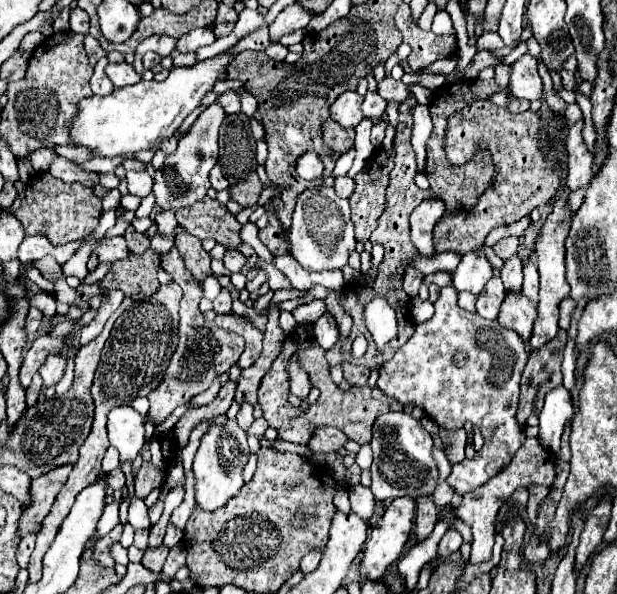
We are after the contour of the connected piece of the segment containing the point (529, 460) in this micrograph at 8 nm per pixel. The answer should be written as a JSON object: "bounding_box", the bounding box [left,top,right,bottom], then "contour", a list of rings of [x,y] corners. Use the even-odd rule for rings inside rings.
{"bounding_box":[456,438,556,564],"contour":[[[526,438],[526,442],[520,446],[520,450],[516,452],[516,456],[512,458],[512,462],[498,472],[496,476],[492,476],[484,486],[478,486],[476,490],[468,492],[462,496],[462,502],[456,510],[456,516],[462,518],[474,532],[474,544],[472,544],[472,554],[470,554],[470,562],[472,564],[480,564],[486,562],[492,556],[492,544],[494,544],[494,522],[498,516],[500,506],[504,504],[506,498],[510,498],[510,494],[516,488],[528,488],[530,484],[542,484],[542,486],[552,486],[554,478],[556,478],[556,462],[554,462],[554,454],[548,452],[538,438]]]}

